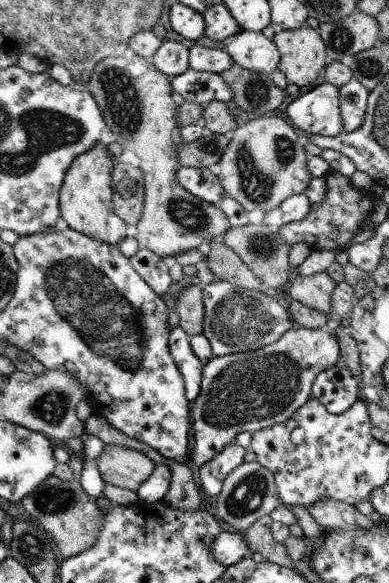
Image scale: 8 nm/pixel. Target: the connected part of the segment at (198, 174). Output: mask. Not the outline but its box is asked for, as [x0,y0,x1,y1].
[176,166,226,206]

